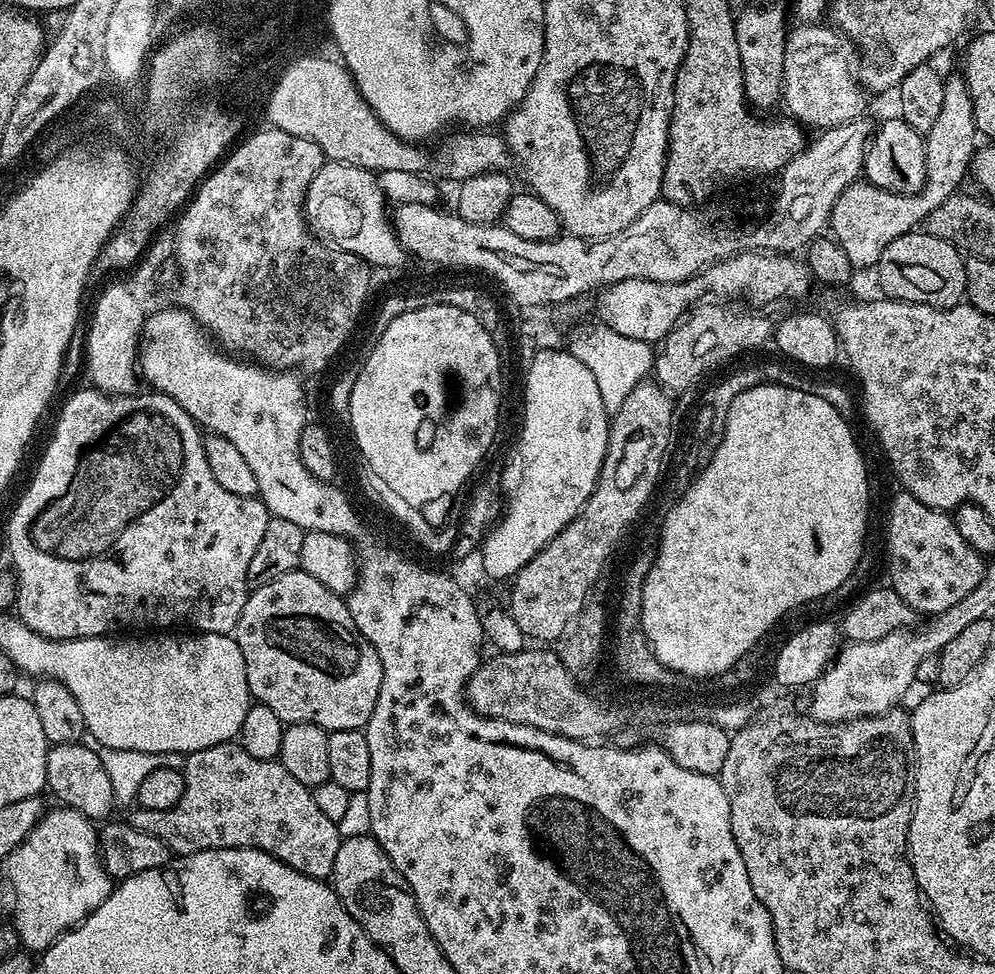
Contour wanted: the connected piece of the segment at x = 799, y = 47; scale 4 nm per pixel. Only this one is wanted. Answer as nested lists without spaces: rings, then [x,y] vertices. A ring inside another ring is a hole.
[[[808,22],[804,28],[796,28],[787,33],[784,42],[784,91],[782,104],[789,117],[795,118],[801,125],[812,130],[823,130],[842,126],[842,122],[850,122],[854,118],[865,115],[864,96],[865,89],[862,87],[858,75],[858,49],[843,32],[835,27],[823,28],[823,23]]]

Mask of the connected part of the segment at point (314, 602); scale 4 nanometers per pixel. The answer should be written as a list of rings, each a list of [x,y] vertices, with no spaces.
[[[297,570],[253,587],[238,618],[234,639],[246,662],[248,693],[255,703],[270,706],[285,725],[313,724],[327,733],[363,729],[374,714],[374,702],[382,690],[382,662],[374,646],[354,626],[347,599],[326,590],[318,578]]]

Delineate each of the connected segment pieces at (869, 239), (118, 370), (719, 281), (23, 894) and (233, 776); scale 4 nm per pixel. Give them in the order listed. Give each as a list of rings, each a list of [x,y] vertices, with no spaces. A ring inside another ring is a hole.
[[[963,75],[948,76],[944,82],[944,101],[942,114],[938,114],[938,122],[926,133],[928,149],[928,181],[920,192],[912,196],[903,196],[897,192],[887,192],[867,182],[851,184],[838,198],[832,210],[830,221],[834,238],[846,250],[846,258],[850,258],[853,269],[871,269],[882,258],[882,250],[894,242],[894,238],[902,238],[902,234],[917,231],[927,221],[928,215],[946,198],[957,195],[961,191],[960,183],[964,175],[969,175],[972,158],[978,147],[978,133],[974,122],[974,106],[968,93]]]
[[[144,266],[137,269],[136,274],[130,274],[114,281],[111,281],[104,292],[99,296],[90,328],[86,336],[86,354],[88,356],[88,372],[90,374],[91,385],[102,392],[107,392],[110,396],[126,396],[137,391],[136,380],[138,384],[139,367],[139,346],[140,338],[143,336],[144,322],[147,320],[148,300],[144,293],[148,290],[148,272]]]
[[[741,250],[734,256],[727,256],[725,260],[718,260],[708,268],[705,268],[699,276],[682,282],[650,282],[646,278],[626,278],[622,282],[614,282],[607,285],[599,293],[600,318],[599,323],[607,328],[612,328],[626,338],[644,340],[645,343],[655,345],[663,342],[672,333],[673,328],[688,315],[690,309],[701,299],[703,292],[709,292],[709,297],[719,298],[724,302],[740,302],[744,300],[752,306],[764,306],[760,304],[776,304],[779,300],[800,300],[814,287],[812,271],[803,259],[792,254],[778,252],[762,252],[759,250]]]
[[[67,806],[45,811],[34,830],[13,852],[3,857],[4,876],[12,883],[16,909],[11,927],[29,953],[49,948],[63,932],[75,928],[106,898],[114,887],[98,851],[98,828],[87,816]]]
[[[229,742],[218,746],[210,746],[206,750],[187,753],[182,771],[184,773],[184,789],[178,806],[174,806],[170,810],[146,810],[137,807],[135,809],[136,813],[130,816],[130,822],[134,827],[138,830],[146,830],[146,834],[154,834],[154,838],[162,838],[162,842],[166,842],[168,849],[176,856],[189,856],[202,850],[218,850],[219,848],[257,848],[263,852],[269,852],[271,856],[276,856],[286,866],[290,866],[315,880],[324,880],[331,877],[334,870],[334,858],[338,855],[338,846],[342,839],[340,831],[336,829],[336,821],[326,818],[326,814],[322,814],[322,810],[318,810],[318,802],[314,802],[312,797],[312,788],[298,782],[298,778],[294,778],[294,774],[290,774],[290,770],[286,770],[286,766],[282,766],[279,759],[263,760],[262,758],[254,758],[250,754],[246,754],[246,750],[242,750],[240,743]]]

